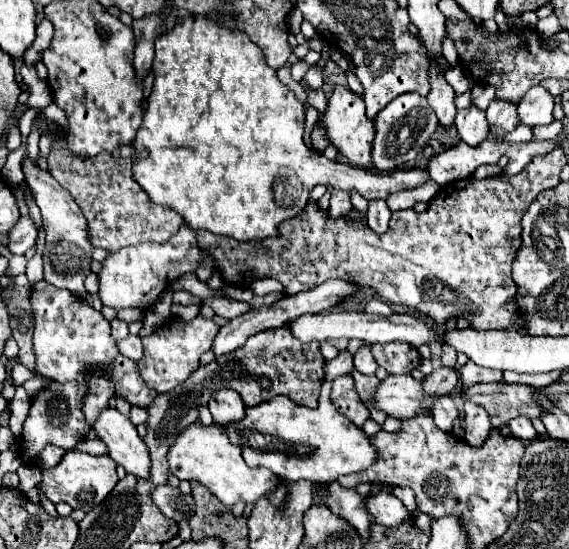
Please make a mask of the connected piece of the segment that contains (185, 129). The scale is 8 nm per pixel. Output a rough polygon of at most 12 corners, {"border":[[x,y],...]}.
{"border":[[244,34],[156,38],[134,180],[194,230],[278,236],[314,186],[430,182],[306,148]]}

